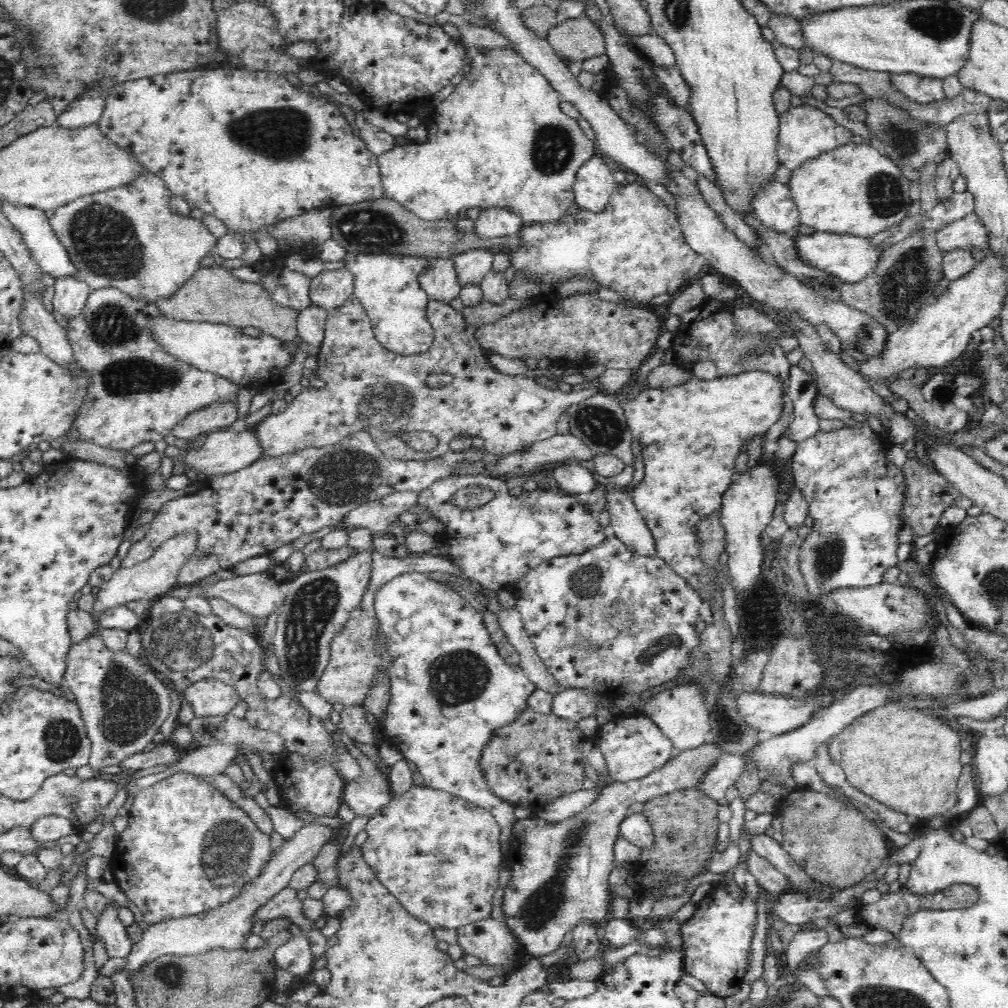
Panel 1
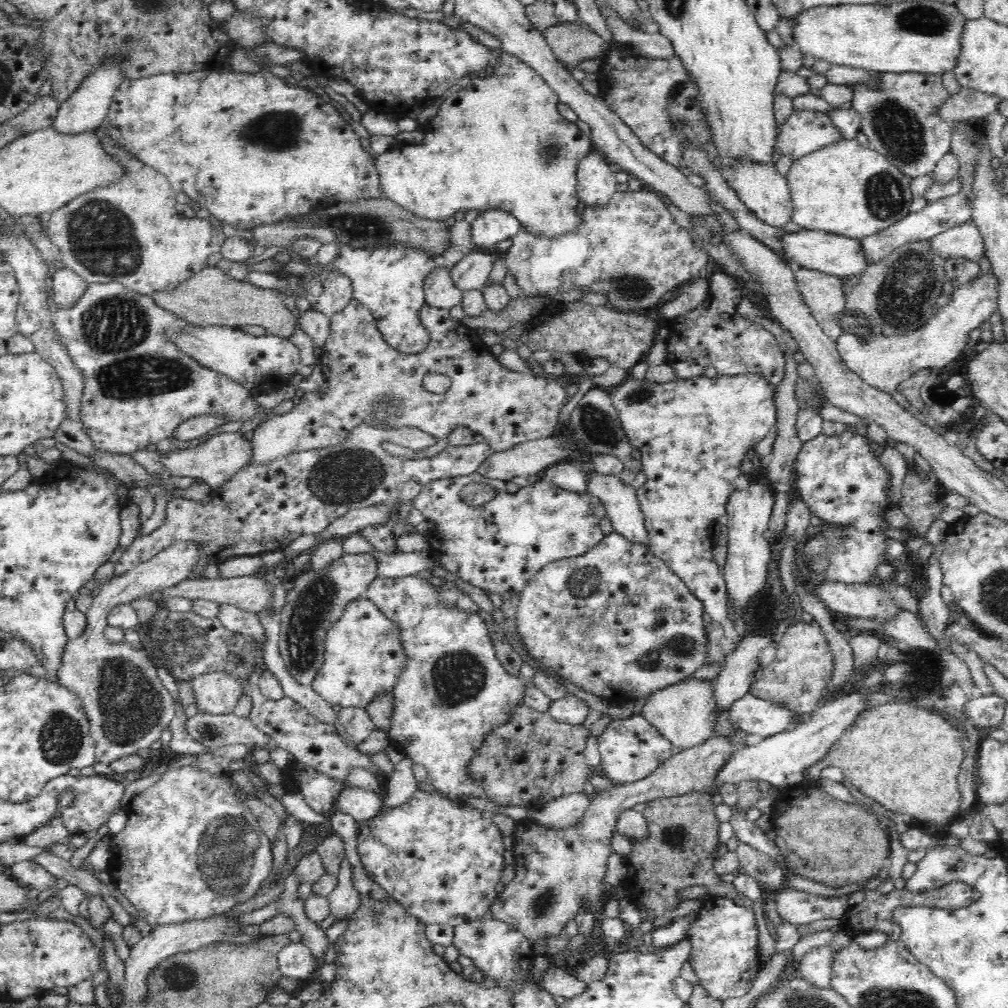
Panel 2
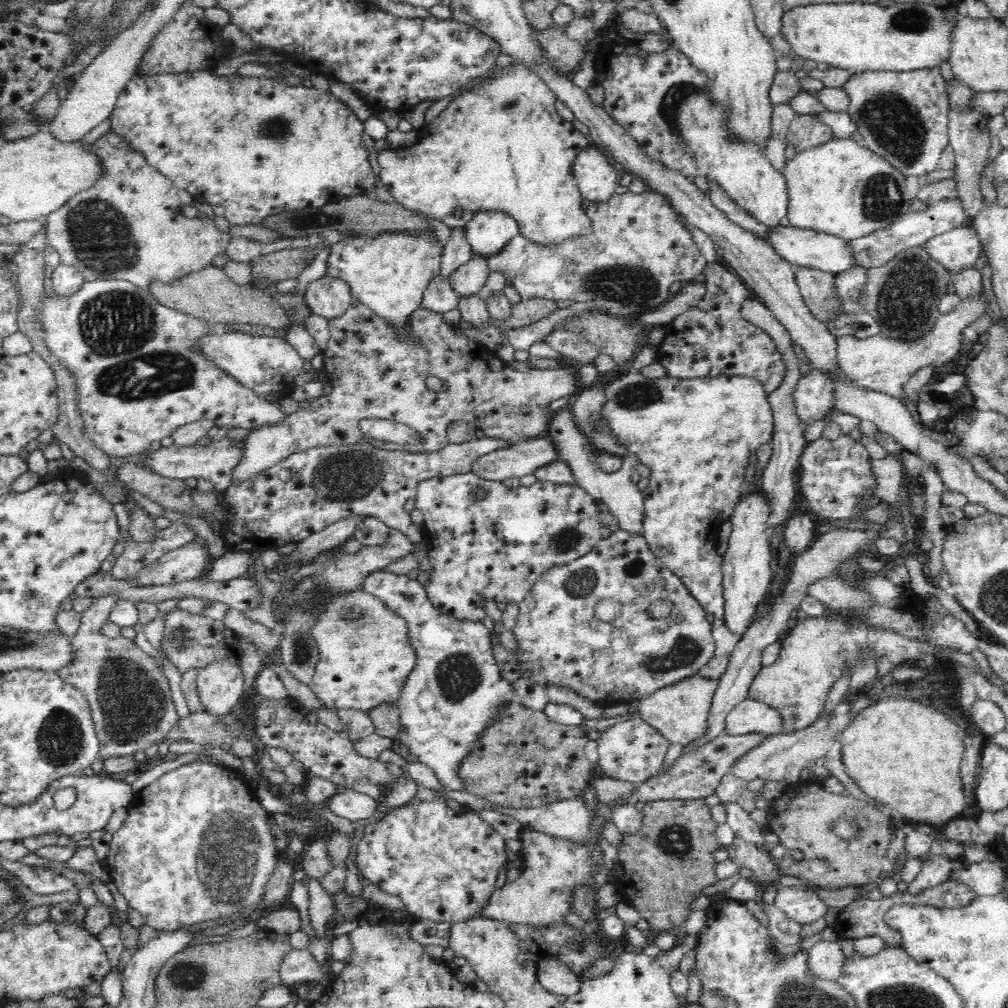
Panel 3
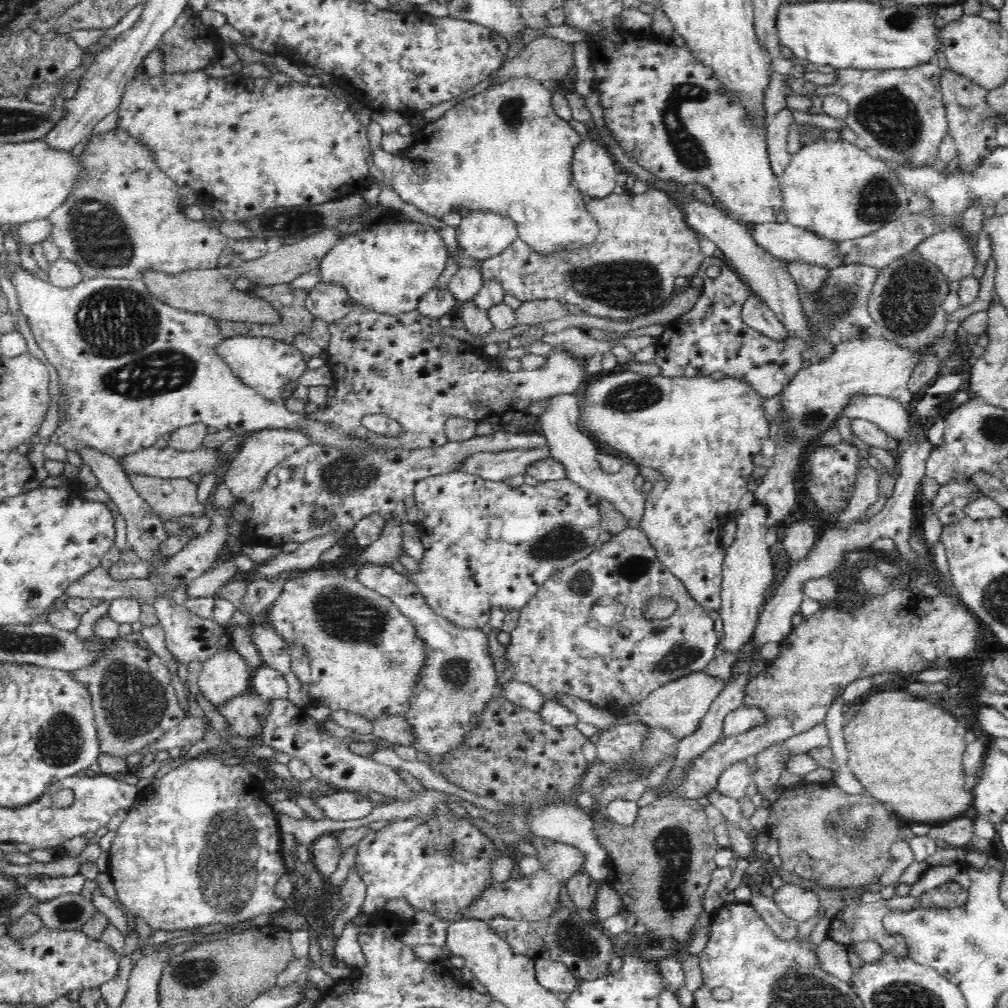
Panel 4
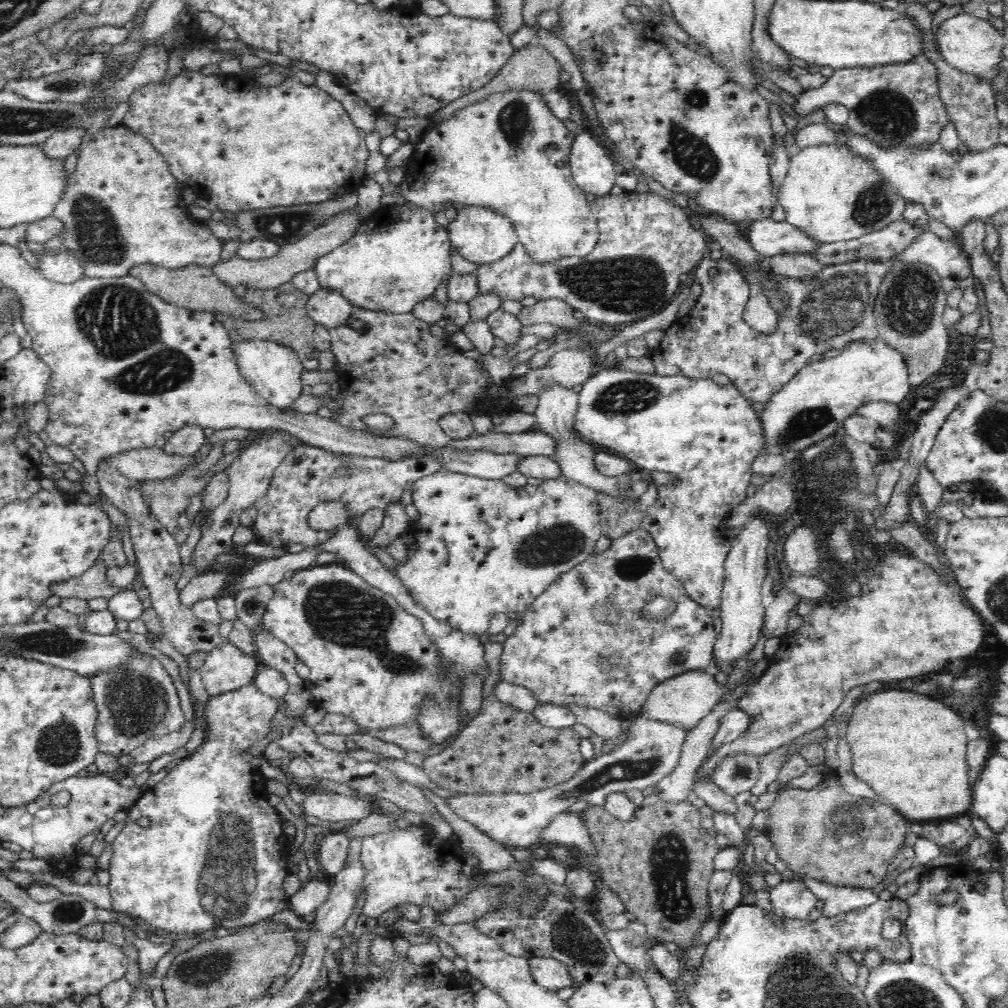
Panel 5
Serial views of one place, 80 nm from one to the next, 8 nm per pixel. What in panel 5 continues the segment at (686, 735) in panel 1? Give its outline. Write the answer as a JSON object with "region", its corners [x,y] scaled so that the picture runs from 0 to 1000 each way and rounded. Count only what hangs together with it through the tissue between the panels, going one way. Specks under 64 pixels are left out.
{"region":[[[692,664],[663,673],[661,677],[650,681],[638,699],[634,702],[634,712],[664,718],[675,724],[685,725],[710,700],[722,684],[710,677],[708,667],[704,664]]]}

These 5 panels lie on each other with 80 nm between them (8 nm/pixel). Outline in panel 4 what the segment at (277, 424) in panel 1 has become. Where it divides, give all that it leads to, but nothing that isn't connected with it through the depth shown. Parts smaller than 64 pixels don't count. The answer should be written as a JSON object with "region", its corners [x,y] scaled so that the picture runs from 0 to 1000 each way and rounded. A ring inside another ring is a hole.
{"region":[[[350,300],[345,312],[336,318],[326,320],[328,336],[322,355],[325,365],[331,376],[333,391],[325,395],[315,409],[304,411],[305,417],[313,417],[323,426],[337,428],[337,430],[355,436],[365,440],[365,427],[358,421],[359,415],[367,411],[381,411],[394,417],[399,423],[399,429],[393,433],[393,438],[399,440],[385,440],[385,445],[398,445],[409,447],[412,445],[435,445],[441,442],[443,430],[442,417],[446,415],[460,415],[464,417],[482,419],[488,423],[490,430],[506,430],[506,423],[516,424],[521,419],[526,422],[515,429],[534,429],[533,414],[526,409],[526,401],[536,397],[548,397],[557,392],[574,392],[573,383],[577,381],[582,372],[580,360],[573,358],[563,349],[549,347],[542,352],[542,361],[534,367],[514,367],[504,369],[490,361],[490,354],[482,355],[479,350],[469,346],[466,340],[446,333],[437,323],[436,315],[425,314],[415,307],[386,313],[365,307],[363,303]],[[266,425],[264,427],[252,428],[244,435],[240,446],[236,446],[230,454],[220,476],[232,490],[234,499],[248,487],[254,486],[260,479],[263,470],[278,460],[289,450],[312,441],[309,433],[299,425]]]}

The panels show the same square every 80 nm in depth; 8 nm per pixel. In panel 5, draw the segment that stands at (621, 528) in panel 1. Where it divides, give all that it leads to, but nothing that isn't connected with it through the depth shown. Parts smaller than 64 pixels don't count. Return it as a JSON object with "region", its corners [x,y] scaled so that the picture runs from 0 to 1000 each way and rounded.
{"region":[[[545,383],[545,385],[535,394],[534,403],[530,409],[536,428],[552,438],[552,448],[549,455],[556,461],[559,471],[568,477],[573,478],[581,484],[590,486],[593,490],[600,490],[607,494],[615,494],[621,501],[629,501],[634,495],[628,491],[627,476],[625,467],[614,472],[604,473],[591,463],[590,449],[587,440],[581,438],[570,425],[570,417],[573,410],[574,391],[573,387],[561,387],[558,383]]]}

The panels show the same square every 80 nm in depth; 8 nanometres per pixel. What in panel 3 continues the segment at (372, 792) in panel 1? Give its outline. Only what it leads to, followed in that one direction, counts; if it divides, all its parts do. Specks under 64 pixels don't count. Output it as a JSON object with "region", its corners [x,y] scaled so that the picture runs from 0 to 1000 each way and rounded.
{"region":[[[340,782],[331,788],[324,800],[331,809],[353,814],[367,812],[376,797],[375,793],[369,790],[353,786],[348,782]]]}

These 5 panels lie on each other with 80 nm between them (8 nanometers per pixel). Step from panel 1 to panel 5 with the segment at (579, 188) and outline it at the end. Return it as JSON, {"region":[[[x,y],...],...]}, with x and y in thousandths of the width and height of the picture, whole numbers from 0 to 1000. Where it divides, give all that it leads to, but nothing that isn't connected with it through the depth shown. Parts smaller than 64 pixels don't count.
{"region":[[[590,132],[573,133],[567,144],[564,161],[568,179],[580,192],[593,195],[605,192],[613,174],[608,158]]]}

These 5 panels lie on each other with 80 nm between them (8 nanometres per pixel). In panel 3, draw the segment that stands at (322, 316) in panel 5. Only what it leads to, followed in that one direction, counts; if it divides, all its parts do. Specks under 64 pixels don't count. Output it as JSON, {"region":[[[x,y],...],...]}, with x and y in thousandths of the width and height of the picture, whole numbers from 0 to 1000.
{"region":[[[323,272],[307,281],[302,297],[308,310],[327,317],[341,312],[351,296],[343,278]]]}

